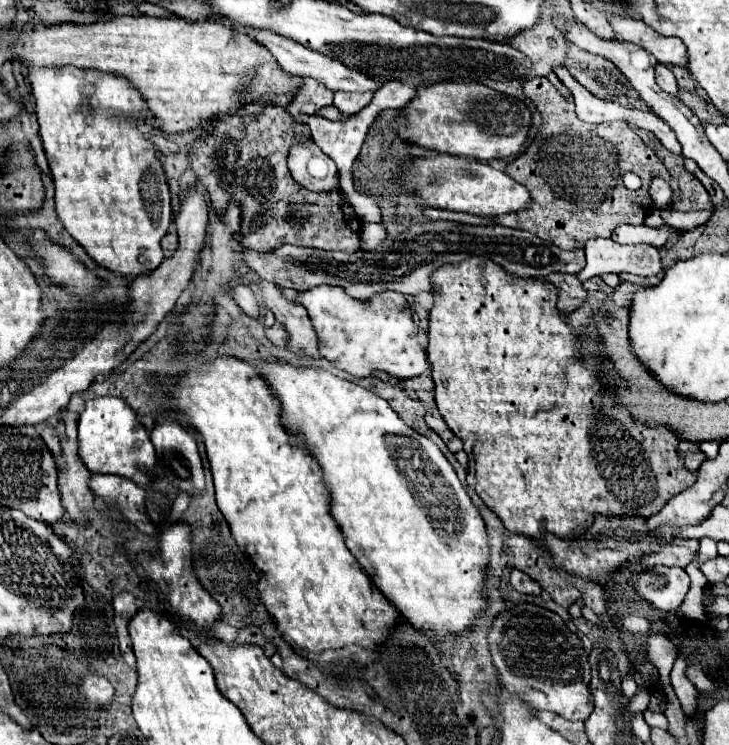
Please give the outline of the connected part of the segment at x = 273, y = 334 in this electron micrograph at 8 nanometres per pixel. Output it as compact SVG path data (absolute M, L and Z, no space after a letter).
M275 321L269 329L267 329L267 337L275 343L275 345L279 345L279 347L285 347L287 343L289 343L289 335L287 335L287 329L279 323L279 321Z

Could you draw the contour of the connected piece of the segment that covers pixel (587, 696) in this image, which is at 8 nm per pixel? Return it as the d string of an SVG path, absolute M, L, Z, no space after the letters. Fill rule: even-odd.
M517 603L501 611L489 627L489 651L499 671L499 679L509 693L519 695L537 711L553 711L569 721L587 721L593 711L593 695L589 691L589 659L581 639L573 631L569 631L567 623L557 613L535 603Z

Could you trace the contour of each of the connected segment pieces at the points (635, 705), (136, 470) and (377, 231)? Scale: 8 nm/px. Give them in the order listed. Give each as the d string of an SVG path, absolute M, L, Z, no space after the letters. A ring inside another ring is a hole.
M639 689L639 691L637 691L637 695L635 695L635 699L627 705L627 711L647 709L647 703L649 703L649 693L647 693L647 691L643 691L643 689Z
M97 397L85 403L85 411L79 417L79 457L85 463L85 467L93 473L115 473L115 475L123 475L131 481L135 481L137 485L151 485L153 481L153 469L157 463L155 457L155 449L151 445L149 433L145 431L145 427L139 423L137 413L119 397Z
M363 223L361 227L361 249L373 251L387 239L387 229L383 223Z

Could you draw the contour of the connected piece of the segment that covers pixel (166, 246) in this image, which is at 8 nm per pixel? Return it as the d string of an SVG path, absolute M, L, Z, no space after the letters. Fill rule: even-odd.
M169 231L169 233L163 237L161 247L163 247L165 257L171 257L171 255L177 251L177 233L175 233L175 231Z

